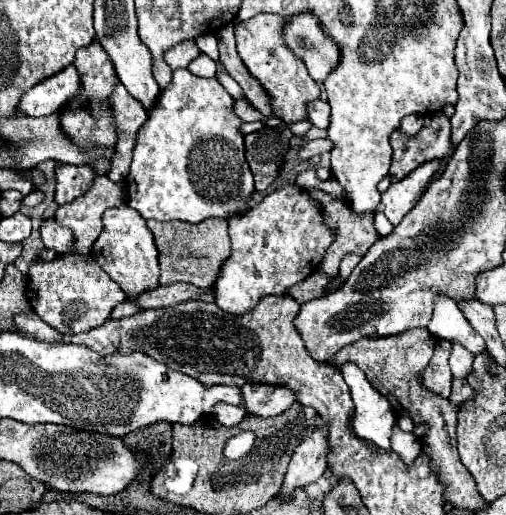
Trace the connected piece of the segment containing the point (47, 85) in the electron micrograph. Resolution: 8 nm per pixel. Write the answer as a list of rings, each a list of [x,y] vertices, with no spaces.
[[[74,65],[58,71],[50,79],[34,85],[28,93],[22,95],[18,109],[30,117],[44,117],[58,113],[70,99],[78,97],[82,91],[82,79]]]

